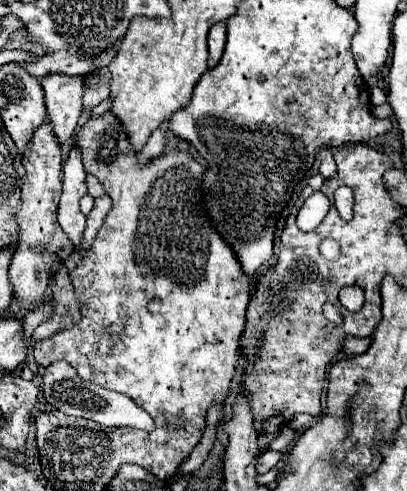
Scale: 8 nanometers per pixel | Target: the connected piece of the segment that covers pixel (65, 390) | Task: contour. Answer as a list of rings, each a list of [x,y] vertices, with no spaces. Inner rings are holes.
[[[56,360],[52,362],[44,376],[42,376],[42,388],[44,388],[44,398],[48,404],[52,404],[56,410],[62,410],[70,416],[78,416],[78,418],[86,418],[86,420],[94,420],[100,426],[110,426],[110,428],[118,428],[118,426],[128,426],[128,428],[138,428],[138,430],[154,430],[154,420],[150,418],[150,414],[146,410],[142,410],[136,402],[132,402],[132,398],[128,398],[126,394],[120,392],[110,392],[104,390],[102,386],[90,384],[90,382],[82,382],[76,374],[76,370],[64,362],[64,360]]]

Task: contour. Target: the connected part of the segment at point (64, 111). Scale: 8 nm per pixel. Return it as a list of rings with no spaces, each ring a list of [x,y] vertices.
[[[46,74],[40,84],[46,94],[46,110],[54,134],[58,142],[66,142],[74,136],[74,128],[84,108],[84,76]]]

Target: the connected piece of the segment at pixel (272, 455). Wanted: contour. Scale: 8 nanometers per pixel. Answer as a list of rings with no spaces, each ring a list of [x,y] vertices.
[[[268,450],[268,452],[260,454],[258,464],[256,464],[258,474],[264,474],[264,472],[268,472],[270,468],[274,468],[274,466],[278,464],[278,460],[280,460],[280,458],[282,458],[282,454],[280,454],[280,452],[272,452],[272,450]]]

